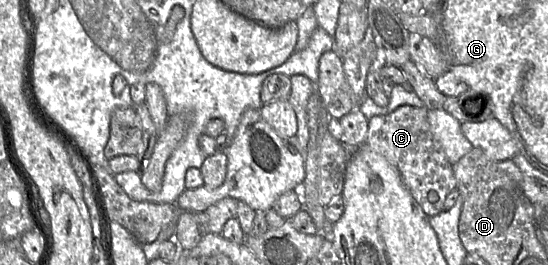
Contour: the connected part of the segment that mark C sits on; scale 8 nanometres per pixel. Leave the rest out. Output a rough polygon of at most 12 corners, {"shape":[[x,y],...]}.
{"shape":[[427,108],[368,120],[365,143],[398,170],[423,212],[456,179]]}

